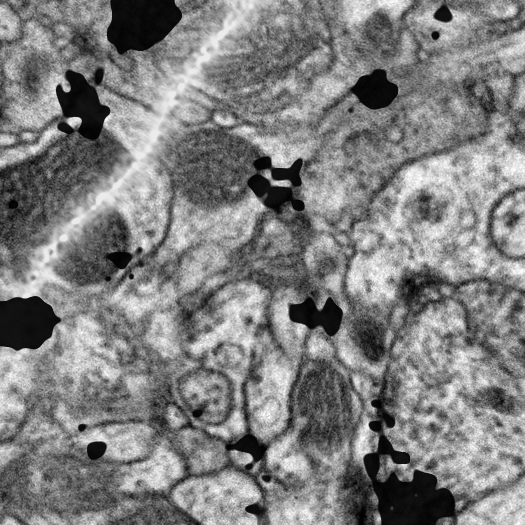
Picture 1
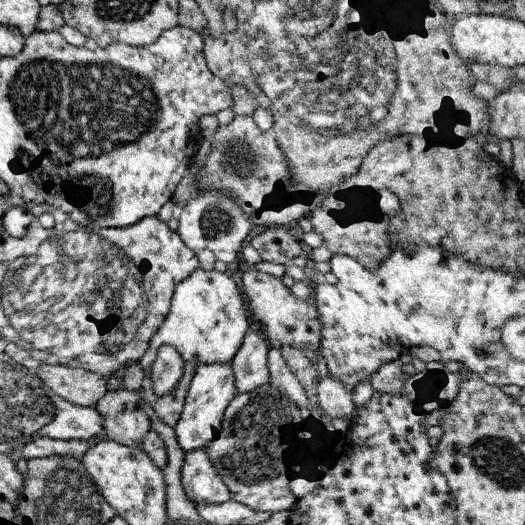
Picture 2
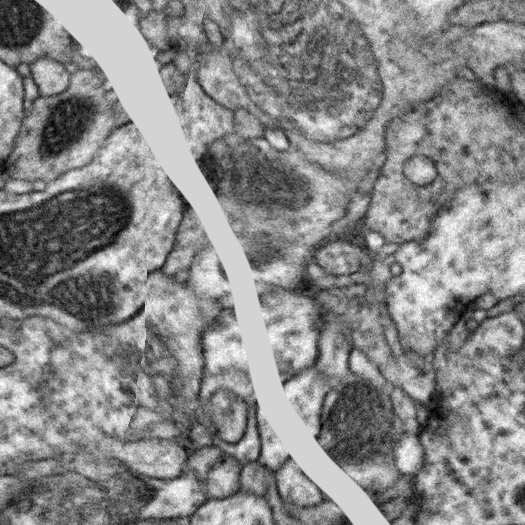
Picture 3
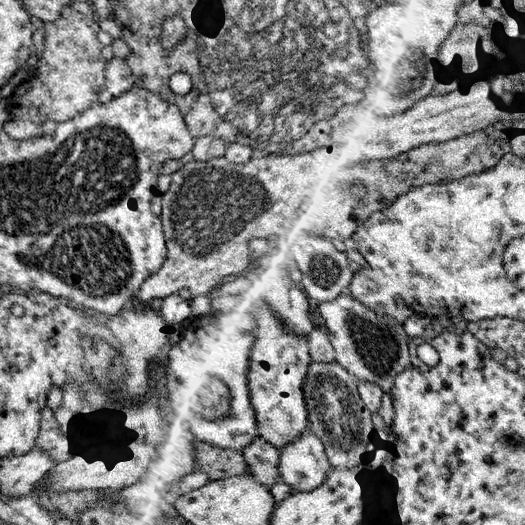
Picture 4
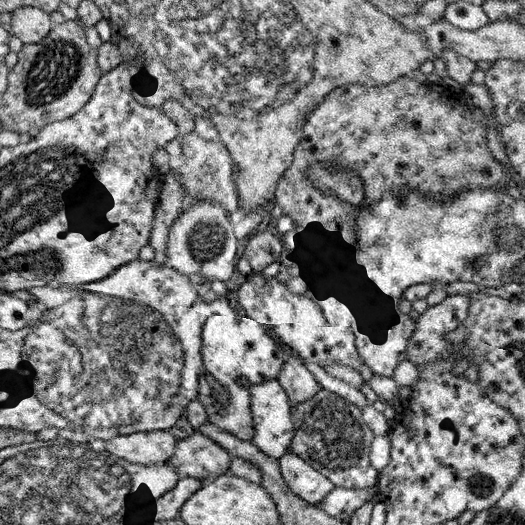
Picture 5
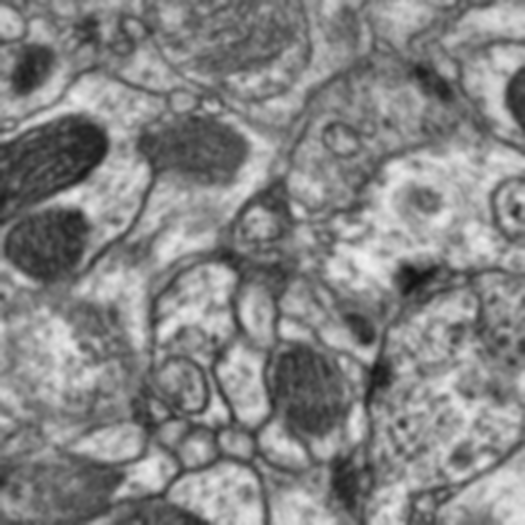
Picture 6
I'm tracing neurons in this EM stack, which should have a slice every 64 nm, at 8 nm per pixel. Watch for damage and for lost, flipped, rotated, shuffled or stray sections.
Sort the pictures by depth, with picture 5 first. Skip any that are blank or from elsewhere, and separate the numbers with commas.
5, 2, 3, 6, 1, 4

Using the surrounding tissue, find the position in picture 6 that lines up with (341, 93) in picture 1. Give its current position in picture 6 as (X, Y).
(317, 84)

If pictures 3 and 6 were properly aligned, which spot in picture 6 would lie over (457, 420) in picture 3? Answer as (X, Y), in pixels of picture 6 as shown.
(401, 386)

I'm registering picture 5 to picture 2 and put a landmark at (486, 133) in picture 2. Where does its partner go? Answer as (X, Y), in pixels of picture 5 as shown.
(420, 65)

